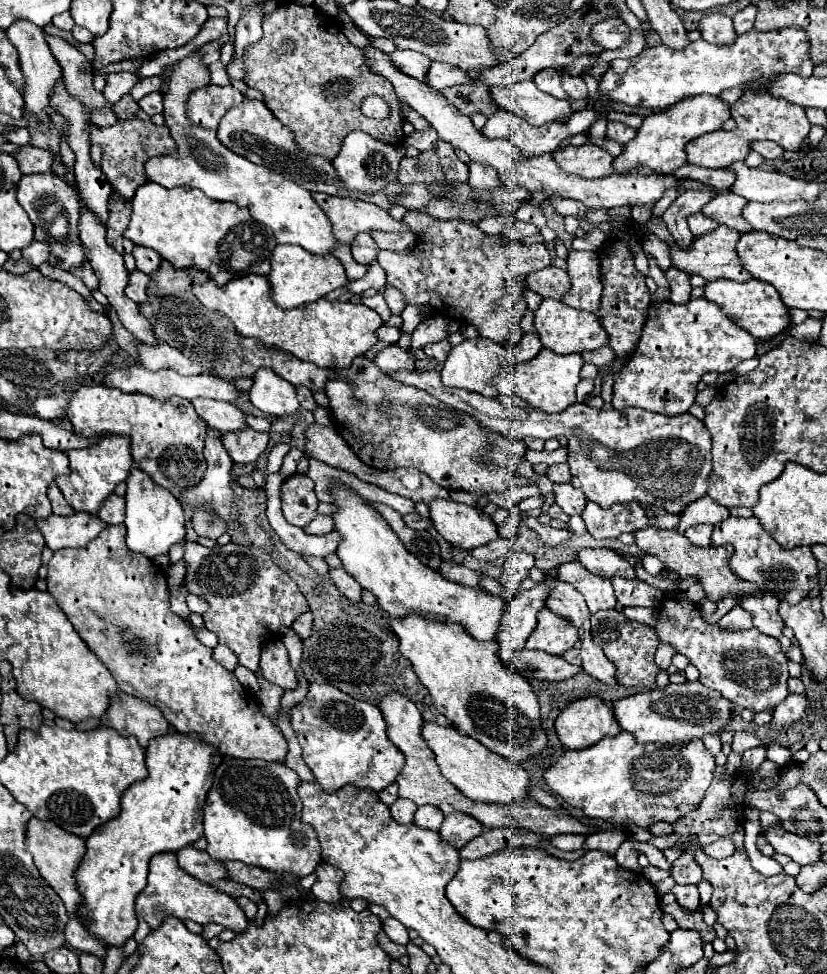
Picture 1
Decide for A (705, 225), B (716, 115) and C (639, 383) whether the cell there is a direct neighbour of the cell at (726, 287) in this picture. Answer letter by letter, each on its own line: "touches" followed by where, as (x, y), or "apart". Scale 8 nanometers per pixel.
A: apart
B: apart
C: touches (729, 318)

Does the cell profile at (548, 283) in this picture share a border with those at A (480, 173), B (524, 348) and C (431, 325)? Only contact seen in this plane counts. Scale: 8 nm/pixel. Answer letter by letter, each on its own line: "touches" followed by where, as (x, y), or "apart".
A: apart
B: apart
C: apart

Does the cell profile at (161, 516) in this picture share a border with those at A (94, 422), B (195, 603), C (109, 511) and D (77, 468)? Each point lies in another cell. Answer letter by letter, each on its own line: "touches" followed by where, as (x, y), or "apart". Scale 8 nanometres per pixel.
A: touches (161, 485)
B: apart
C: touches (125, 509)
D: touches (128, 473)

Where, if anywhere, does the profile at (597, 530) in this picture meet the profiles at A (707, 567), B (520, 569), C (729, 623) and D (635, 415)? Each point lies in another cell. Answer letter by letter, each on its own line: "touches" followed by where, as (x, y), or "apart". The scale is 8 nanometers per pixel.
A: touches (656, 526)
B: apart
C: apart
D: touches (616, 503)

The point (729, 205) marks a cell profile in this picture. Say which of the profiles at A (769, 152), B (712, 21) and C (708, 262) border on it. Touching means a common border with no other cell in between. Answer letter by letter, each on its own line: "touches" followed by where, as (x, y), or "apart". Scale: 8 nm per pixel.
A: apart
B: apart
C: touches (731, 227)

